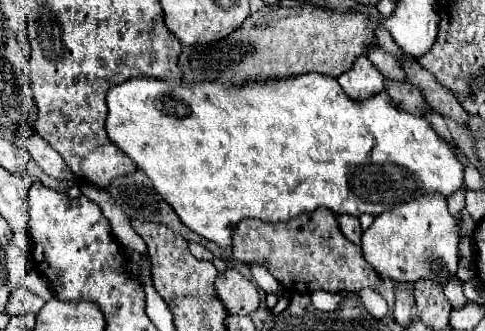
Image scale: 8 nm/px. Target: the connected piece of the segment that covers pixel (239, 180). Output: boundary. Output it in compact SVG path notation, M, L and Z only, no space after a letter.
M308 72L292 78L274 78L274 80L248 80L242 86L224 86L220 80L202 80L202 82L180 82L176 86L170 86L166 80L148 78L148 76L136 76L132 80L126 80L124 84L116 84L106 94L106 132L110 142L114 142L122 152L126 152L132 162L150 178L154 190L174 208L174 212L180 216L180 220L196 234L216 242L220 248L230 248L230 236L234 232L234 226L238 220L244 218L260 218L266 222L282 222L292 216L300 216L302 212L312 212L316 206L332 208L334 214L372 214L378 216L386 208L392 208L394 204L404 204L410 198L418 198L426 192L442 192L446 198L450 198L456 190L464 188L464 166L454 156L454 148L448 146L428 124L428 120L402 112L398 106L394 106L386 92L380 92L372 96L370 100L356 102L348 100L344 90L340 88L336 78Z

